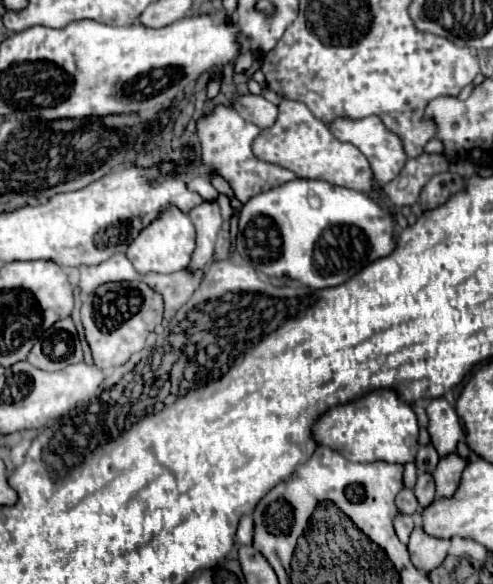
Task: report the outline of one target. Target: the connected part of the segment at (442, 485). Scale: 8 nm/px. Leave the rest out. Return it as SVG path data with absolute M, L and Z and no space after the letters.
M456 453L440 459L436 471L434 471L434 481L436 481L436 497L452 497L460 485L460 475L466 467L466 461L460 459Z

